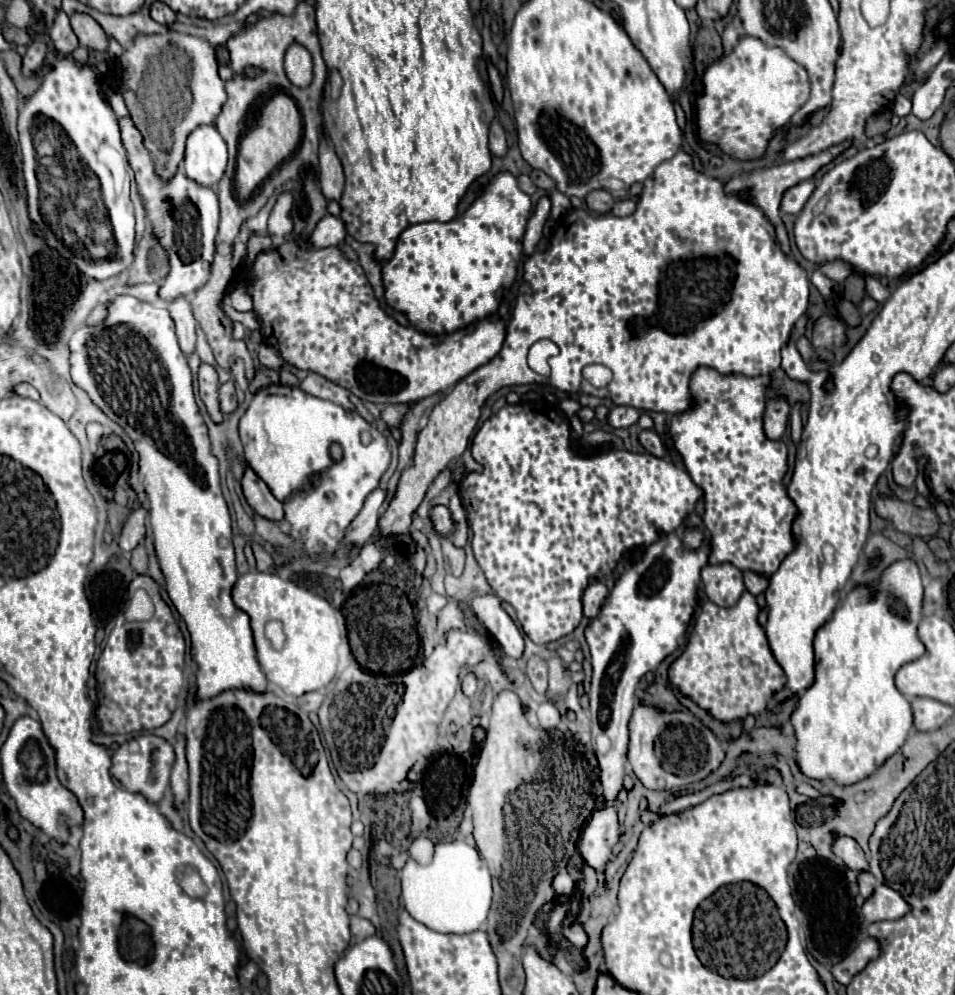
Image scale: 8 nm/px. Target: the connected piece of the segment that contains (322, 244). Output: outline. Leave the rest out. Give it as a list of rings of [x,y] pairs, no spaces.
[[[326,214],[316,230],[310,236],[310,244],[314,248],[326,248],[326,246],[338,246],[346,238],[346,224],[342,218]]]

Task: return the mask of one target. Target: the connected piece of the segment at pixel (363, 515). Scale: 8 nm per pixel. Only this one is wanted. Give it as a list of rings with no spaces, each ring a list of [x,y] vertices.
[[[376,488],[364,502],[364,508],[360,514],[354,518],[354,522],[348,528],[348,534],[344,538],[346,544],[366,544],[366,540],[374,534],[378,528],[378,516],[380,516],[380,506],[386,500],[386,488]]]

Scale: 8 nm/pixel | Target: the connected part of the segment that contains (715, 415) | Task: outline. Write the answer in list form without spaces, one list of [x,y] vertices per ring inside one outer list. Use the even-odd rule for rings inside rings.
[[[698,368],[692,374],[692,380],[690,380],[690,392],[692,392],[692,396],[696,400],[696,406],[692,410],[684,412],[684,414],[672,416],[672,420],[670,420],[670,434],[674,436],[674,446],[680,452],[690,478],[704,492],[704,516],[702,516],[702,520],[704,520],[704,528],[708,530],[708,536],[710,536],[710,558],[708,558],[708,564],[730,562],[732,566],[736,566],[740,570],[752,568],[752,572],[762,574],[766,578],[770,578],[780,568],[782,560],[796,548],[796,538],[792,534],[792,524],[798,518],[798,508],[794,508],[794,500],[790,500],[790,496],[786,492],[786,486],[784,486],[784,476],[788,472],[788,448],[786,448],[784,442],[776,442],[776,440],[766,438],[764,436],[764,430],[762,430],[762,412],[764,412],[764,404],[766,404],[764,390],[766,390],[768,382],[770,382],[768,376],[756,376],[756,378],[746,378],[746,376],[720,376],[712,368]]]

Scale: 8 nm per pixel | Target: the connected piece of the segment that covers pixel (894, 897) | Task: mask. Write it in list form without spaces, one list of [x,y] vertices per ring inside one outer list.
[[[882,884],[876,886],[874,896],[866,900],[862,912],[866,922],[900,920],[902,916],[906,916],[906,912],[910,912],[910,904],[906,904],[906,900],[902,900],[902,896],[898,896],[898,892],[894,892],[890,886]]]

